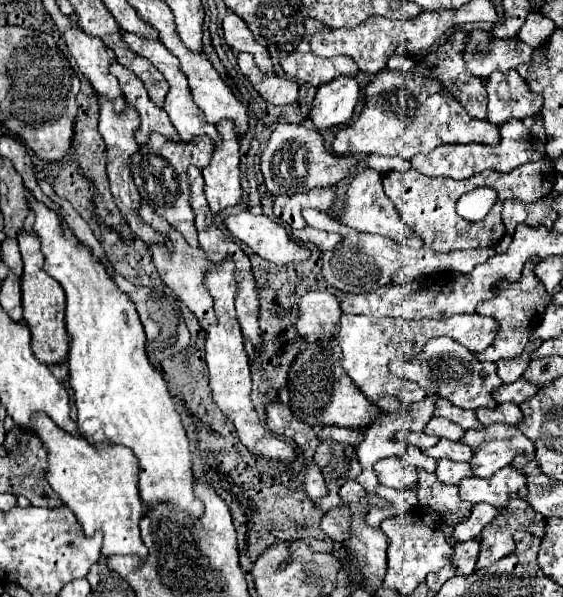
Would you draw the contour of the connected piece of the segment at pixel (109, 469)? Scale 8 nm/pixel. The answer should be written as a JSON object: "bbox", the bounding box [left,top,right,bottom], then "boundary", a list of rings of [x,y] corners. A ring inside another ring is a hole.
{"bbox":[32,414,148,556],"boundary":[[[46,414],[32,418],[32,434],[44,442],[48,450],[48,484],[62,502],[76,514],[86,536],[92,536],[98,526],[104,532],[102,556],[148,554],[140,538],[138,522],[144,514],[144,504],[138,492],[138,460],[126,446],[92,446],[86,438],[60,430]]]}

